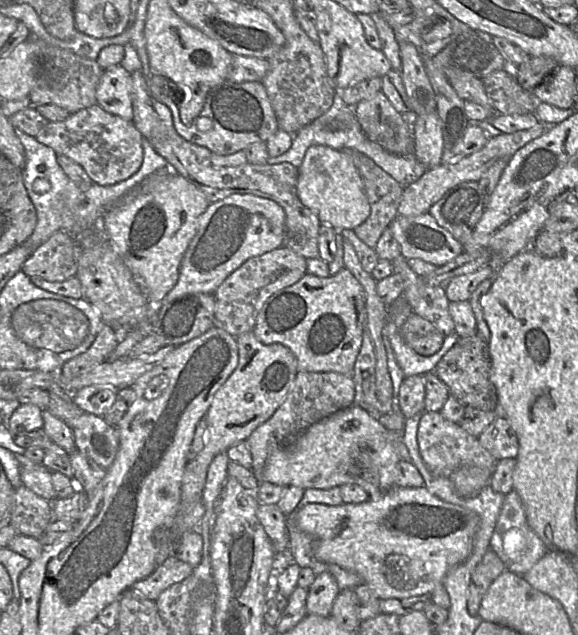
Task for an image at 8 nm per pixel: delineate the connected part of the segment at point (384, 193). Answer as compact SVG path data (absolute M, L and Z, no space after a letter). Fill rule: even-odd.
M355 150L345 151L349 151L363 180L370 205L368 218L357 226L354 232L366 245L375 248L383 231L399 216L398 206L405 187L368 156Z

